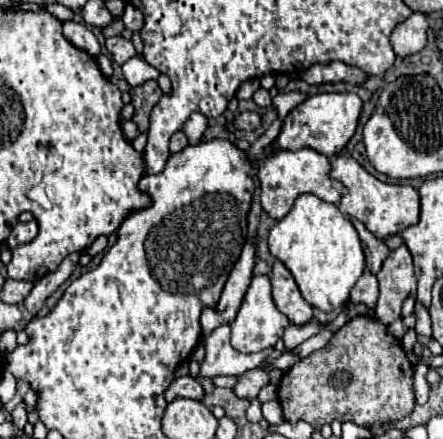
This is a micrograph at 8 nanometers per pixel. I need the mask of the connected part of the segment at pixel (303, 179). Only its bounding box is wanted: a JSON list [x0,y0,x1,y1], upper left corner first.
[257,148,347,220]

